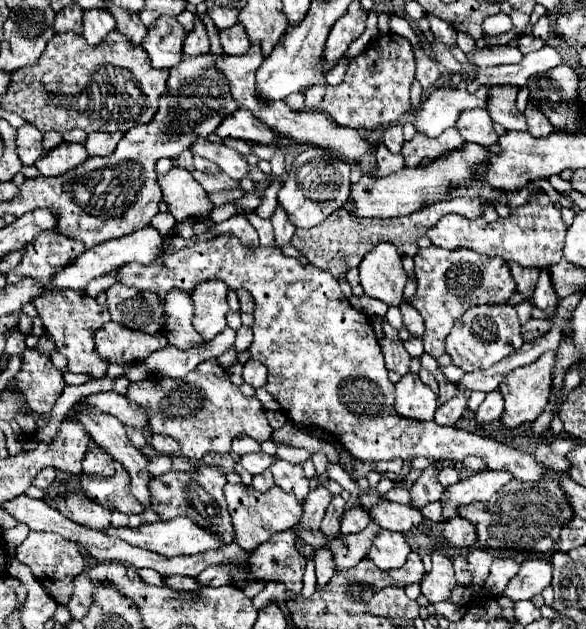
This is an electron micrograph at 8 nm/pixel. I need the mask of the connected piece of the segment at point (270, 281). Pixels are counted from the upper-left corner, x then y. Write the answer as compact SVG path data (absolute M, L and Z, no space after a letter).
M220 234L220 236L214 236L214 238L198 238L196 242L192 242L190 246L178 250L178 252L164 252L162 256L158 256L158 260L154 260L154 264L124 264L120 270L116 270L116 280L126 284L126 286L132 286L132 288L138 288L140 292L148 290L148 292L154 292L158 294L160 298L160 304L164 304L166 300L166 294L172 290L172 288L178 288L178 290L184 290L184 292L194 292L194 288L206 280L222 280L230 290L238 290L238 288L244 288L248 290L252 296L254 296L254 302L258 304L258 322L254 322L252 326L252 332L254 332L254 342L250 346L250 358L252 360L258 360L262 362L266 368L268 368L268 384L266 384L266 390L272 394L272 398L280 404L280 408L284 410L284 414L296 424L296 426L318 426L322 430L328 430L328 434L332 434L354 458L358 460L372 460L372 462L380 462L380 460L394 460L394 458L418 458L418 456L424 456L424 458L434 458L434 460L454 460L454 462L462 462L464 456L480 456L484 462L486 462L486 468L488 470L506 470L510 472L514 478L520 478L520 480L540 480L546 472L546 468L542 464L538 464L534 460L532 454L524 454L520 450L514 450L494 438L488 438L488 436L480 436L480 434L470 434L470 432L464 432L464 430L458 430L458 428L448 428L448 426L440 426L436 422L418 422L418 420L406 420L404 416L398 416L394 412L394 384L388 380L388 370L384 366L384 356L382 356L382 350L380 350L380 344L372 332L372 326L370 326L370 318L362 312L358 312L356 308L350 306L350 302L344 298L342 290L340 290L340 284L334 276L330 276L328 272L312 266L312 264L306 264L302 266L296 258L288 258L286 254L282 254L280 248L246 248L234 234Z

